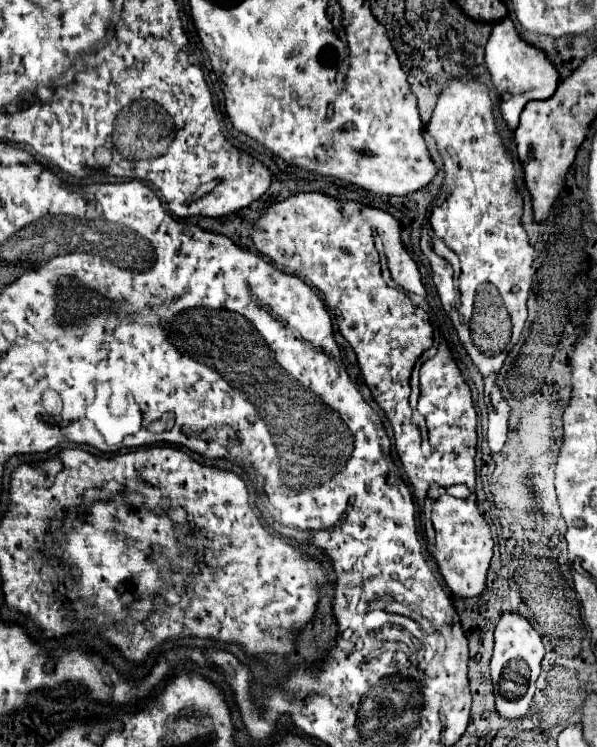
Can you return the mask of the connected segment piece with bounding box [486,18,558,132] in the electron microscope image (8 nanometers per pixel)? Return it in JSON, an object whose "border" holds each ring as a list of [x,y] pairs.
{"border":[[[506,18],[504,22],[498,22],[492,28],[490,40],[486,44],[486,68],[490,72],[496,94],[502,100],[500,102],[500,112],[502,112],[502,118],[504,118],[506,128],[510,132],[518,128],[520,112],[530,100],[546,100],[554,94],[554,90],[558,86],[556,68],[552,68],[552,62],[544,56],[544,52],[526,44],[516,34],[516,28],[514,28],[510,18]]]}

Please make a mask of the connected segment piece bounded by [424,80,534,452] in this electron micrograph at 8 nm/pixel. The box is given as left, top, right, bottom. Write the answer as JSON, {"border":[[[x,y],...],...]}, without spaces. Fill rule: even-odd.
{"border":[[[452,80],[452,84],[448,84],[448,88],[440,94],[426,130],[434,138],[444,164],[446,176],[440,192],[452,190],[432,208],[430,228],[434,236],[442,238],[460,258],[462,272],[458,276],[458,286],[454,286],[452,268],[444,258],[434,256],[430,250],[424,254],[432,262],[440,302],[450,316],[462,346],[483,377],[484,402],[488,406],[486,438],[490,450],[500,452],[508,436],[510,408],[495,382],[508,352],[524,328],[528,316],[526,300],[532,286],[534,256],[528,236],[520,224],[522,196],[516,192],[514,166],[504,150],[502,138],[498,136],[492,116],[492,102],[484,84],[474,80]],[[478,294],[480,312],[474,312]]]}

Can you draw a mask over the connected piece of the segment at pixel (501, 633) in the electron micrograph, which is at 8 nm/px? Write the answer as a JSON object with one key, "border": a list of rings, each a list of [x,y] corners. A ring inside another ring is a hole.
{"border":[[[510,612],[502,614],[494,630],[494,654],[490,660],[496,712],[500,714],[500,718],[508,722],[518,722],[528,714],[536,690],[536,678],[540,674],[542,658],[544,658],[544,644],[540,634],[530,626],[530,622],[518,614],[510,614]]]}

